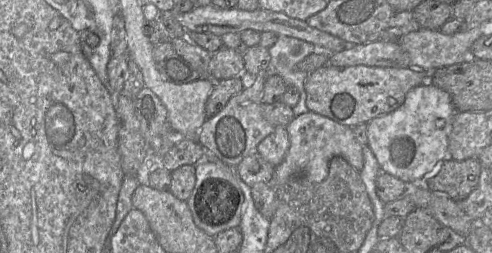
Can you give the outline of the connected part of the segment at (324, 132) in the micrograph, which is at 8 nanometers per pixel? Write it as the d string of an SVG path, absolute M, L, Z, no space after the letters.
M308 111L294 117L286 126L289 149L283 161L275 167L273 187L281 186L295 176L305 176L311 183L321 183L329 173L329 164L334 157L344 158L360 172L364 166L363 146L357 141L353 129L317 113Z

